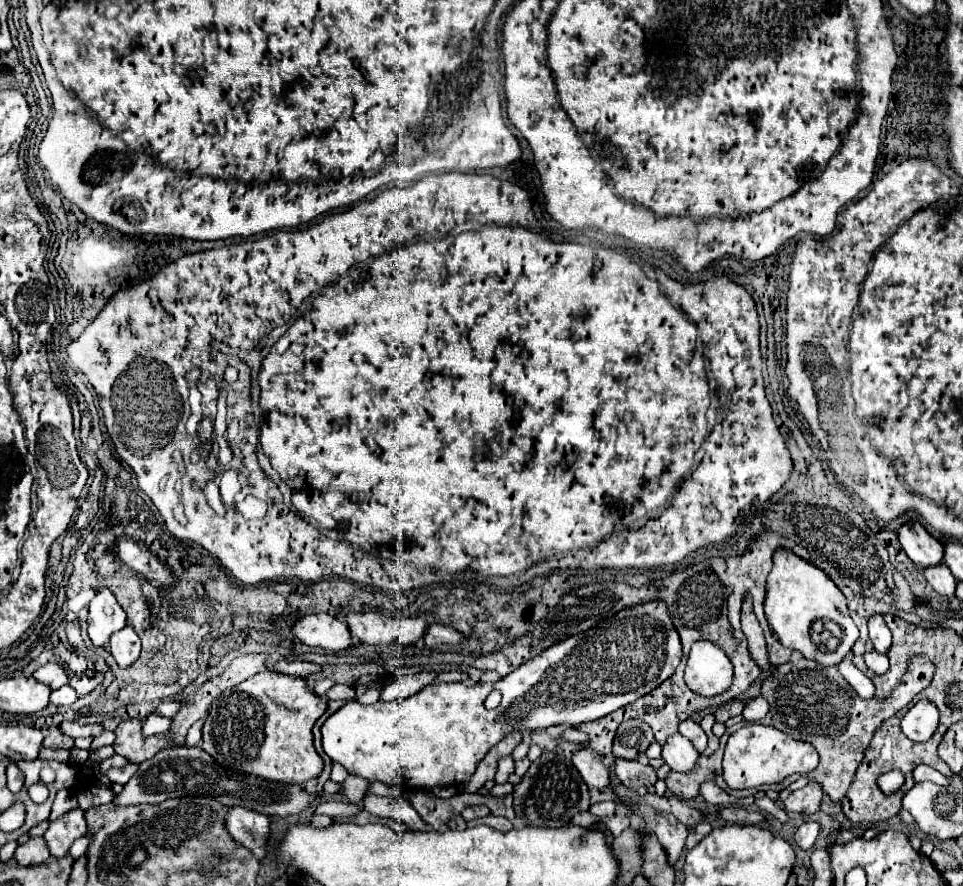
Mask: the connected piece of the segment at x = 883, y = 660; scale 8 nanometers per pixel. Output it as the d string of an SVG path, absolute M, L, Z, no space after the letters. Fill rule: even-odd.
M877 650L865 654L865 664L873 674L885 674L889 670L889 658L885 654L879 654Z

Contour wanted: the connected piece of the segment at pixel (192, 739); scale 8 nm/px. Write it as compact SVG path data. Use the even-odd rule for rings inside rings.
M203 720L195 722L191 728L189 728L189 734L185 738L185 746L197 746L201 742L201 728L203 728Z

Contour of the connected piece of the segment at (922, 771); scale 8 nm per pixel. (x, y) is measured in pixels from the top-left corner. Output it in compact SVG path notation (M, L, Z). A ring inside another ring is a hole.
M921 764L921 766L917 766L917 768L913 770L913 778L915 778L915 782L925 782L925 780L929 780L929 782L935 782L935 784L939 784L939 786L947 786L947 778L945 778L939 770L935 770L935 768L931 768L931 766L925 766L925 764Z

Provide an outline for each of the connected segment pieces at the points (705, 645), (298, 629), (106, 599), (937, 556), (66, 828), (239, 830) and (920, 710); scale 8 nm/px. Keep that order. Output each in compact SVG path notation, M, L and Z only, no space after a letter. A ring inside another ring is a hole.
M697 642L685 666L687 686L703 696L715 696L731 686L733 664L713 642Z
M309 614L295 622L293 634L307 646L341 654L353 646L349 626L329 614Z
M103 588L95 594L89 604L89 638L95 648L101 648L109 638L127 626L127 616L119 602L113 598L111 590Z
M909 522L899 528L899 542L905 554L921 568L937 566L943 562L945 546L933 538L919 522Z
M75 808L75 810L65 812L57 820L49 822L49 828L47 828L43 838L47 842L51 856L61 858L61 856L67 856L71 844L77 838L85 836L85 832L87 832L87 824L85 824L85 818L83 818L83 810Z
M233 806L233 808L229 808L225 824L227 824L229 834L239 844L249 848L259 858L259 862L265 860L267 842L271 838L271 820L269 820L269 816L247 810L247 808Z
M919 700L901 720L901 730L915 742L925 742L933 736L939 722L937 706L929 700Z

